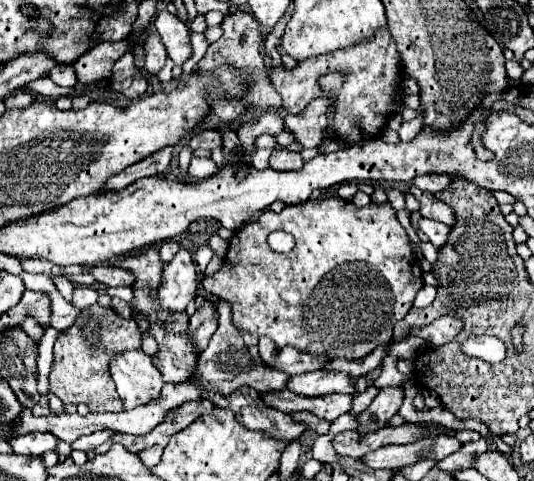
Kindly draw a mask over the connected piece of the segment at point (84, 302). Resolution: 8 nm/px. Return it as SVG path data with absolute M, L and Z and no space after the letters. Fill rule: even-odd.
M75 284L75 290L73 290L73 298L71 298L71 304L75 304L77 308L89 308L97 302L97 292L93 288L87 288L87 286L79 286Z

